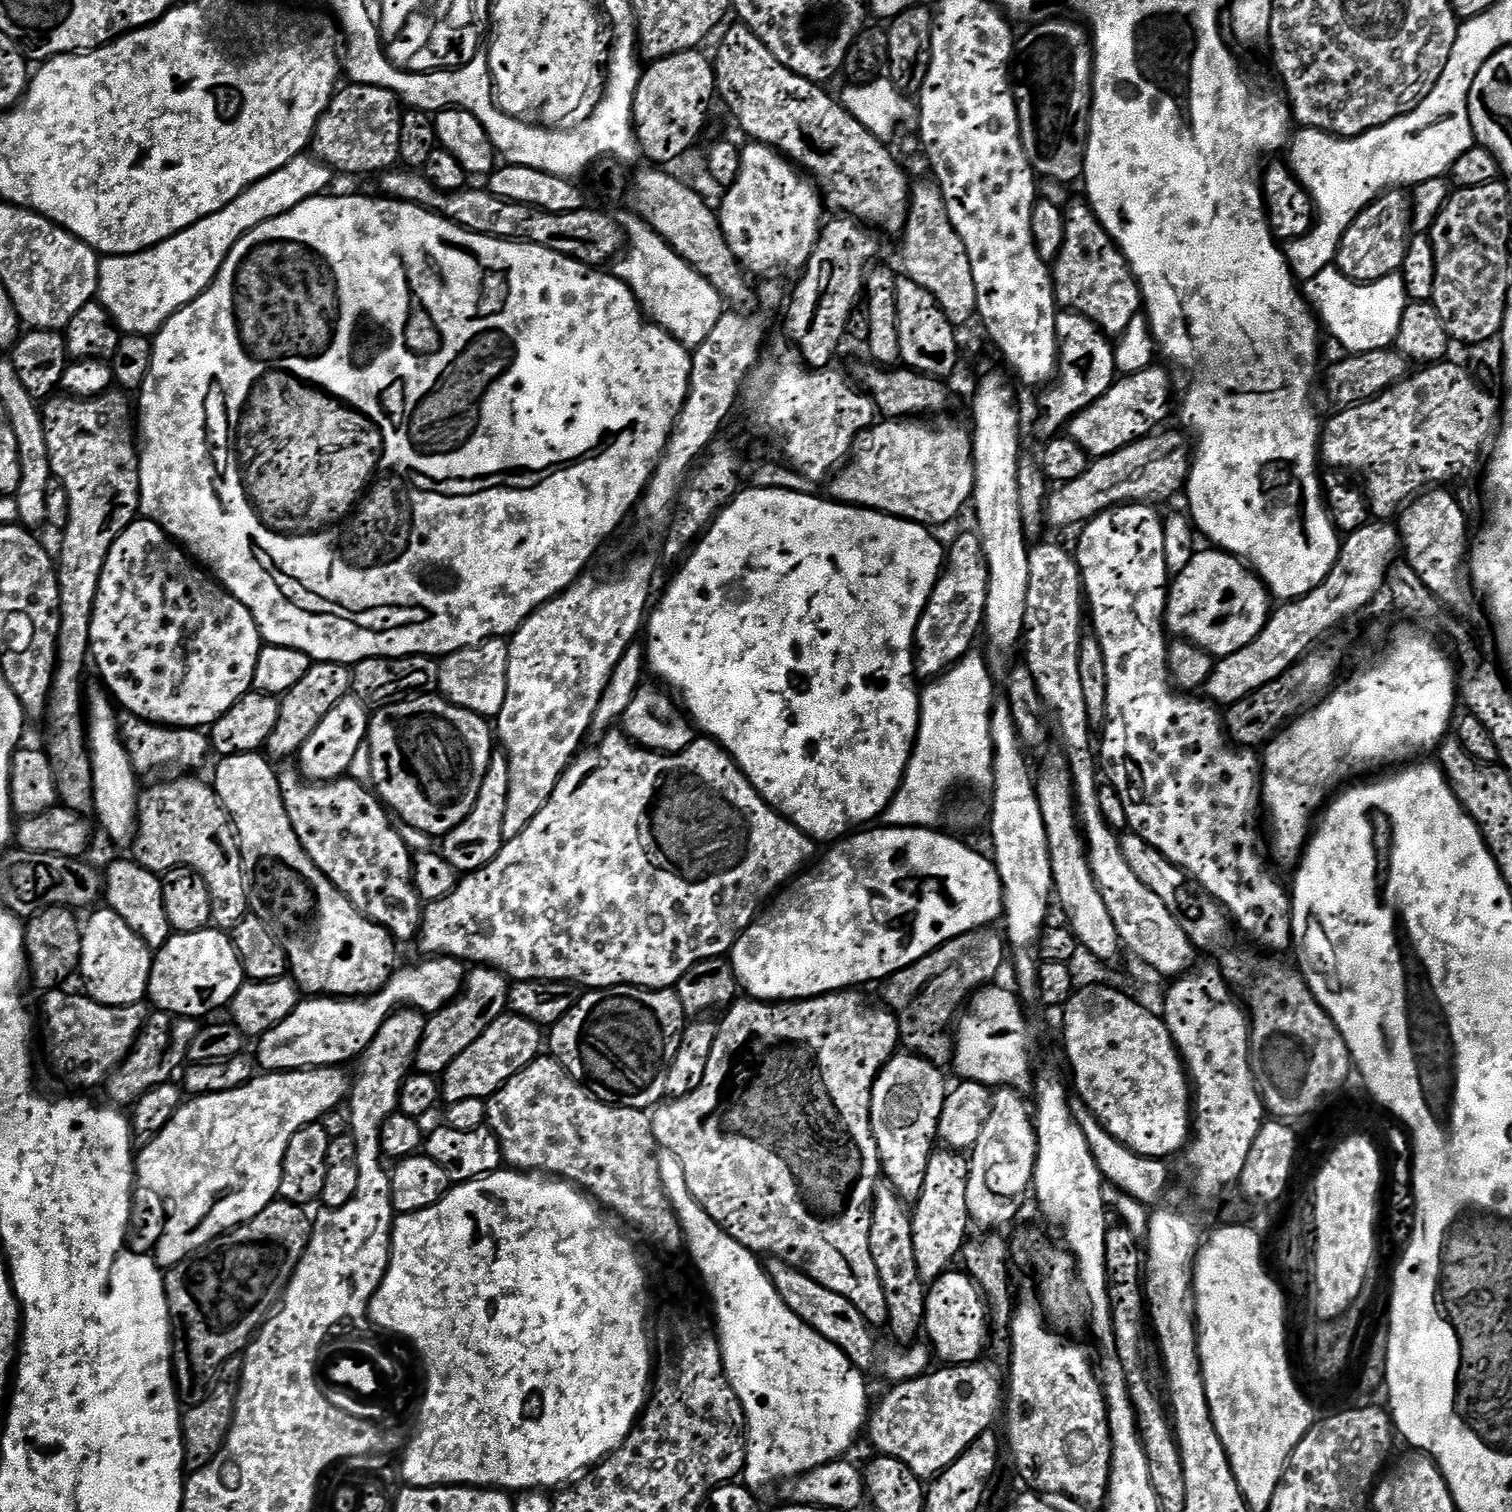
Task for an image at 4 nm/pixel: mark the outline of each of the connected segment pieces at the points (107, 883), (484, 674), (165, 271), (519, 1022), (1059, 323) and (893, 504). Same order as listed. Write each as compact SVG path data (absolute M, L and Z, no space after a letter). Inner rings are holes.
M135 859L116 860L109 866L108 872L103 873L104 891L103 899L107 907L113 908L138 934L148 943L148 947L155 950L167 942L168 937L173 935L174 929L170 921L166 918L166 906L164 905L164 885L161 877L155 872L146 870L142 865L136 863Z
M497 638L452 652L439 661L439 695L460 708L494 718L506 702L506 670L508 669L508 640Z
M299 156L282 166L282 170L274 170L274 174L254 182L234 202L222 206L222 210L194 222L194 226L166 238L161 244L129 256L104 256L98 278L99 304L111 314L121 333L151 337L177 310L194 302L194 298L212 285L230 250L234 250L241 238L262 226L262 222L294 210L294 206L310 197L325 195L331 189L328 187L332 176L333 169L315 156Z
M501 1014L467 1050L462 1050L454 1062L442 1074L440 1095L443 1103L464 1104L467 1100L487 1101L488 1097L504 1085L514 1074L518 1074L542 1052L541 1025L521 1016Z
M1064 310L1056 317L1056 337L1060 340L1058 371L1052 383L1039 393L1040 417L1036 424L1044 438L1063 433L1079 412L1102 398L1102 394L1106 394L1118 379L1113 341L1100 331L1097 324L1074 311Z
M888 418L883 422L877 422L871 428L865 430L856 439L846 463L827 481L827 495L837 504L846 504L853 508L872 508L875 512L884 512L887 516L897 516L903 520L912 520L915 524L933 526L932 524L948 524L960 511L969 507L972 492L976 489L976 461L974 459L973 433L968 432L960 424L952 420L940 420L937 424L923 424L920 418Z

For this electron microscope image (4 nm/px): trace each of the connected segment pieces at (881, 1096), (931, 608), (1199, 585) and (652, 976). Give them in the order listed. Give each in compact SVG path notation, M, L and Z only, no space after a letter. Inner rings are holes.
M904 1050L893 1056L888 1065L880 1071L872 1091L872 1129L878 1142L880 1171L883 1179L891 1184L892 1189L906 1202L915 1202L922 1194L922 1182L926 1182L928 1159L938 1144L942 1106L950 1091L950 1084L944 1081L944 1076L940 1072L943 1071L929 1060Z
M975 531L964 532L946 548L944 571L940 573L938 582L926 602L926 610L922 610L922 618L916 631L916 676L920 678L935 678L944 675L953 664L973 651L976 635L981 635L984 626L984 611L986 610L986 594L988 593L988 563L986 550L982 546L979 535Z
M1203 552L1193 556L1192 563L1187 564L1183 572L1175 573L1174 586L1168 589L1167 627L1181 628L1184 632L1191 628L1212 628L1213 634L1222 643L1232 644L1228 646L1254 642L1257 634L1264 629L1269 611L1269 597L1263 580L1237 556ZM1184 608L1192 608L1188 620L1184 620Z
M611 730L598 740L596 746L597 748L585 747L568 765L558 786L554 786L554 794L550 794L546 806L542 806L542 810L534 816L530 826L522 830L522 834L518 834L513 840L505 840L502 850L489 864L476 872L467 873L449 896L433 900L423 909L418 945L420 944L424 954L429 957L453 956L469 965L472 963L472 966L487 966L507 979L509 976L509 981L512 982L557 980L578 984L584 990L617 988L620 984L630 984L634 988L675 989L683 975L696 963L715 956L727 957L734 942L752 925L752 921L760 915L765 905L811 858L814 847L812 837L771 808L758 794L758 790L754 790L731 754L725 752L715 740L696 738L686 750L669 754L650 752L647 748L632 743L623 731Z

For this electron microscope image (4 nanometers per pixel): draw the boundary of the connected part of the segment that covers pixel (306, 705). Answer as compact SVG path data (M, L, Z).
M322 660L313 662L310 670L306 670L306 678L298 682L286 695L279 697L280 709L278 722L270 734L266 745L266 752L273 761L279 762L287 756L295 757L308 744L310 734L318 730L318 722L342 702L342 698L349 695L352 690L352 668L346 664Z

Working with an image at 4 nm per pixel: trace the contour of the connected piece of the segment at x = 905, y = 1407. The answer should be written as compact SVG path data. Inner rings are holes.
M991 1363L938 1368L913 1380L893 1383L866 1421L866 1440L868 1436L877 1448L875 1451L881 1456L898 1458L925 1482L950 1467L979 1435L995 1425L996 1415L1002 1412L1002 1380L1000 1384L997 1369Z

